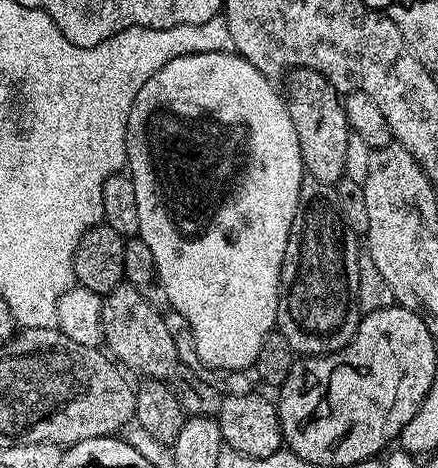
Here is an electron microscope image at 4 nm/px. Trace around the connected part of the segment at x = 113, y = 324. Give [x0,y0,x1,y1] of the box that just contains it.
[102,285,178,379]

